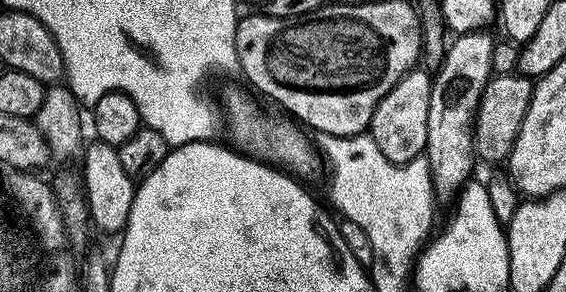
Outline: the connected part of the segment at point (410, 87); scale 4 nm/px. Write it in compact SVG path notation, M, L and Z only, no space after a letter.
M413 70L392 89L386 99L383 99L383 103L376 108L375 115L372 116L369 135L384 157L396 165L420 160L428 152L432 90L433 77L426 70Z

